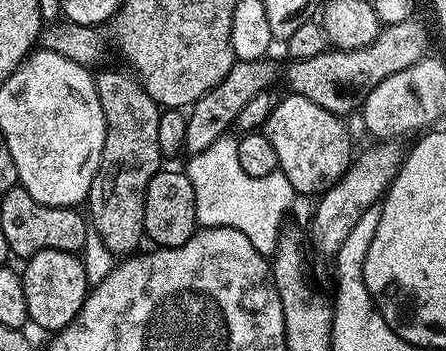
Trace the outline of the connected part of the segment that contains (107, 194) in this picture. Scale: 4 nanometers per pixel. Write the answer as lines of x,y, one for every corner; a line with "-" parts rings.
123,70
98,71
95,74
95,87
97,96
101,100
101,112
105,112
107,135
105,136
105,148
101,152
101,164
97,168
97,176
93,176
93,184
87,193
85,210
88,210
86,213
89,215
90,229
101,236
101,240
112,253
125,256
145,238
143,233
145,192
149,180
153,180
155,173
161,169
161,162
159,162
161,155
157,144
157,120
161,108
151,99
142,81
131,72
126,74

